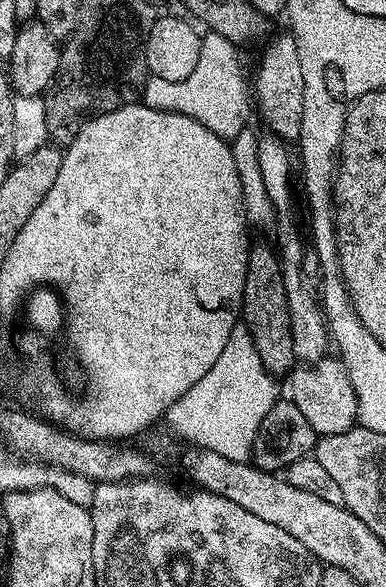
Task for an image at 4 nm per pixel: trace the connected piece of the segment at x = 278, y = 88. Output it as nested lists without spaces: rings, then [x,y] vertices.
[[[282,31],[261,53],[261,62],[257,65],[257,85],[255,81],[255,109],[261,112],[268,132],[281,137],[286,143],[296,142],[299,127],[303,127],[303,66],[299,64],[299,47],[295,47],[295,39],[288,31]]]

